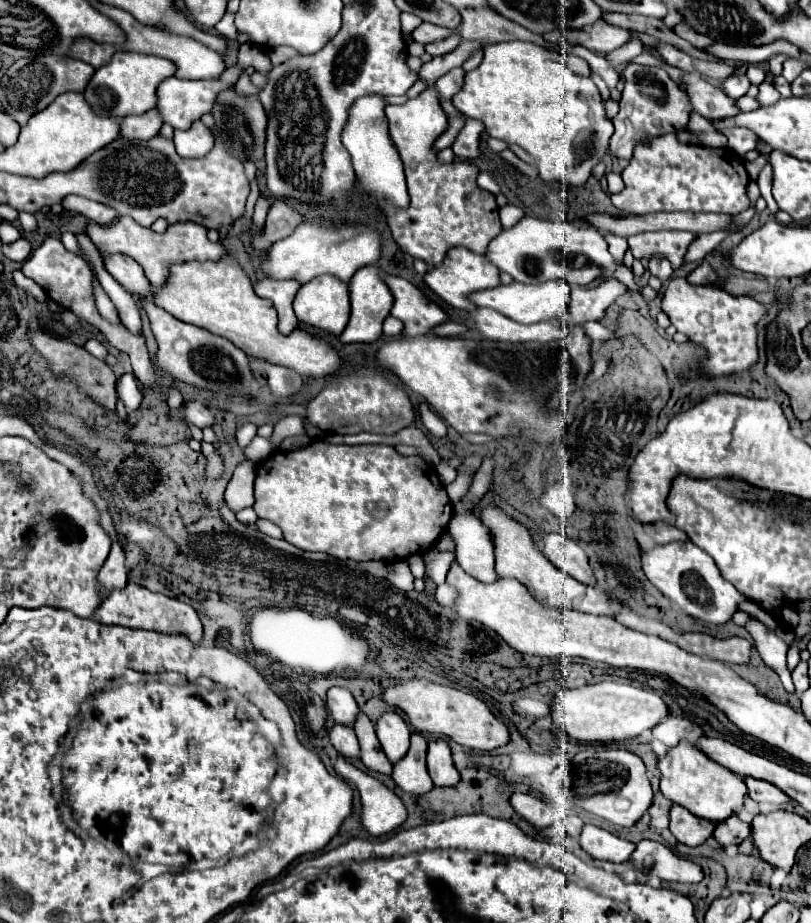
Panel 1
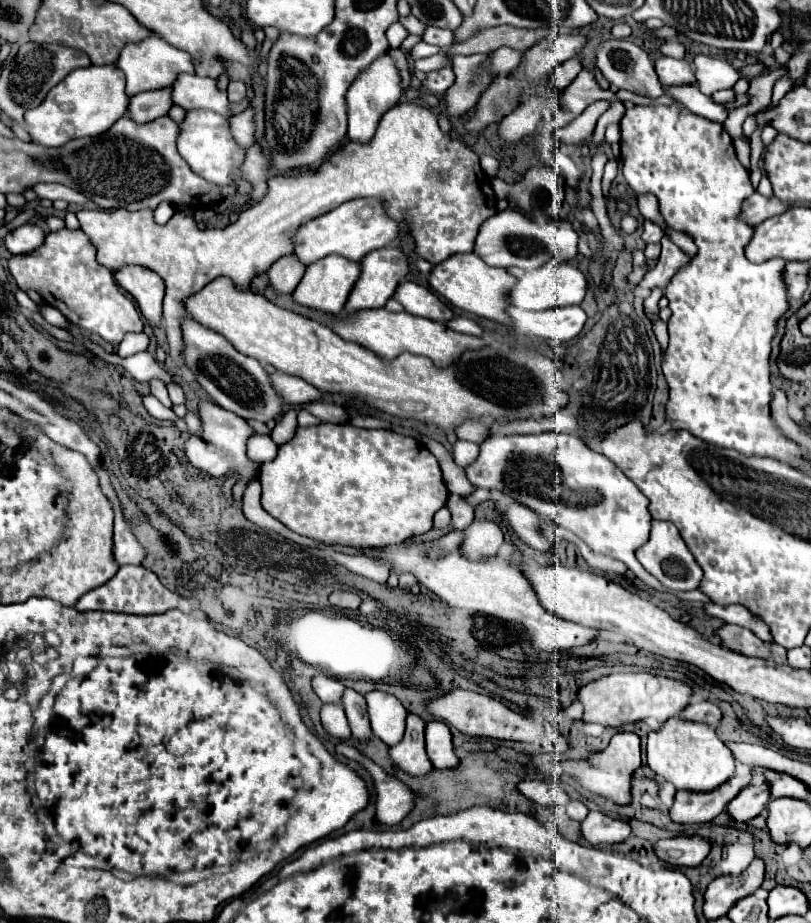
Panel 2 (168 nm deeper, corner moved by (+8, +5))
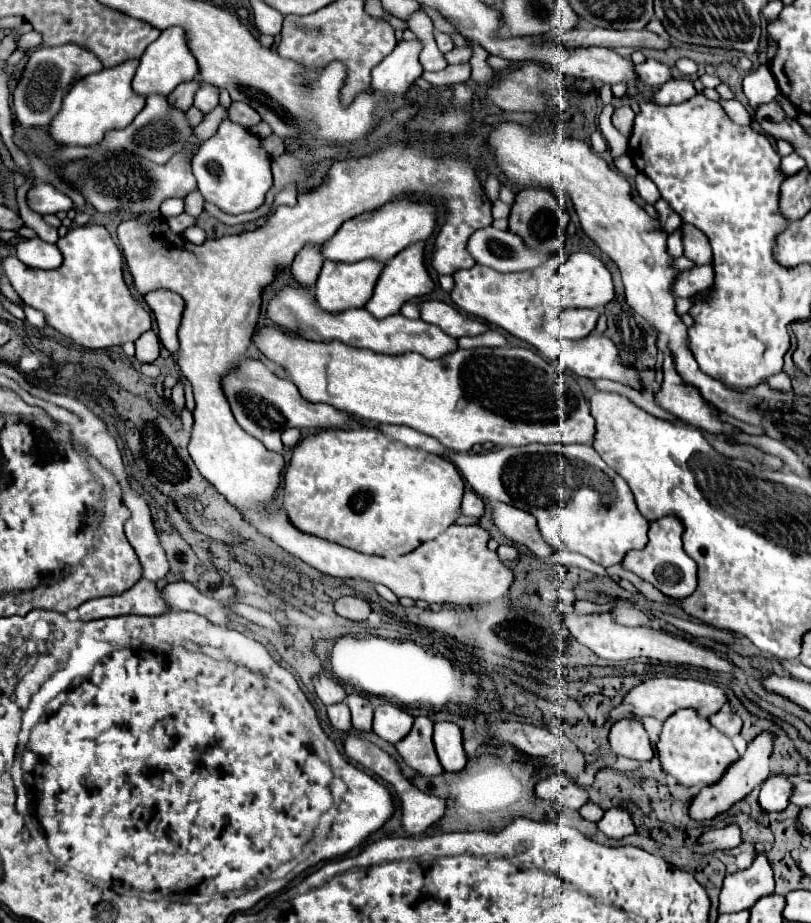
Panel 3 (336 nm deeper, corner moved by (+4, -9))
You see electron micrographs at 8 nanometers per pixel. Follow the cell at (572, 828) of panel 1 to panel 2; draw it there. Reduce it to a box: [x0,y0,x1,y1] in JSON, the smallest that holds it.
[566,802,588,822]

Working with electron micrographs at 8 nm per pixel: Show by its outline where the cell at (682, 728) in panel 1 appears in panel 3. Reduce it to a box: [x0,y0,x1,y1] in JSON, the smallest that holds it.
[710,710,742,736]

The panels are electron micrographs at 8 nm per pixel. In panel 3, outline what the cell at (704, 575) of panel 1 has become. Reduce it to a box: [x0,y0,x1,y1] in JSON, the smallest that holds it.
[620,516,698,598]

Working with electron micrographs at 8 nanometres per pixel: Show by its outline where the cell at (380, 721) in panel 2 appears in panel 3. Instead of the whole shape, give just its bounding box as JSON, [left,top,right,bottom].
[374,704,412,744]

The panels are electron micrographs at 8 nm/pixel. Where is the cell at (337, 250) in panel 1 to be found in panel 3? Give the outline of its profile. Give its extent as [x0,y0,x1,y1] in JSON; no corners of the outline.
[324,197,439,262]

